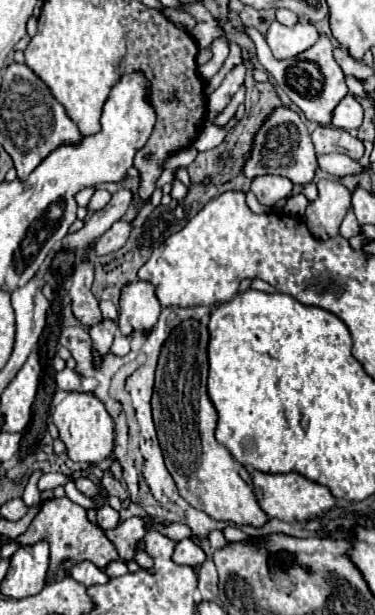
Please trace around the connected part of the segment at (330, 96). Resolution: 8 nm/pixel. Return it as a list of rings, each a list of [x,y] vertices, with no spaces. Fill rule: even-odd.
[[[245,25],[245,33],[251,37],[251,41],[257,47],[257,59],[259,59],[259,63],[273,75],[273,79],[277,81],[279,89],[283,89],[289,95],[289,99],[305,113],[305,117],[309,121],[315,121],[319,125],[329,125],[333,109],[347,95],[347,85],[345,85],[343,71],[341,71],[341,67],[337,65],[337,61],[333,59],[333,53],[331,53],[333,51],[331,41],[325,35],[321,35],[319,41],[311,49],[303,51],[301,55],[297,55],[293,59],[279,61],[279,59],[275,59],[271,55],[269,45],[265,43],[263,35],[257,29]]]

